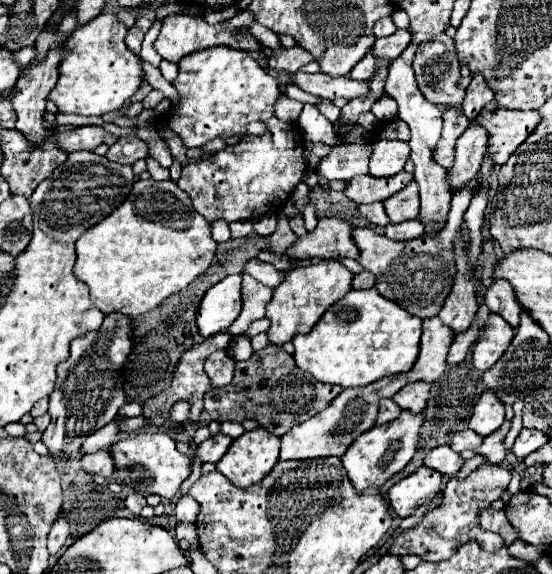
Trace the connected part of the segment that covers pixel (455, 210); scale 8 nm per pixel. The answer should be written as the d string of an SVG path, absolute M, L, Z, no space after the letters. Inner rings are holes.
M476 178L470 180L464 190L452 196L448 222L442 228L442 232L438 232L436 236L422 236L410 242L394 242L384 234L376 234L370 228L356 228L354 232L356 246L360 248L358 262L364 266L364 270L370 270L376 276L376 290L384 298L396 302L400 308L410 312L412 316L418 316L422 320L436 316L444 306L448 294L452 292L452 284L456 276L454 240L460 230L460 216L464 214L464 208L468 208L472 188L476 188ZM402 254L408 256L408 262L404 264L402 264Z

